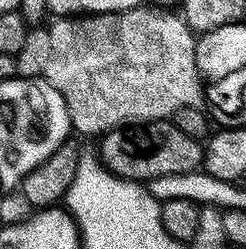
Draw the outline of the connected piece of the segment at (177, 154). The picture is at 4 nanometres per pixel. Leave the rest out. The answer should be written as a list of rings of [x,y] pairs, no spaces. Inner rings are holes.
[[[168,119],[140,123],[135,127],[117,127],[105,132],[99,141],[100,164],[115,177],[124,177],[127,181],[137,183],[149,183],[160,176],[195,173],[204,160],[203,144],[190,139],[190,135],[182,135],[176,124]]]

